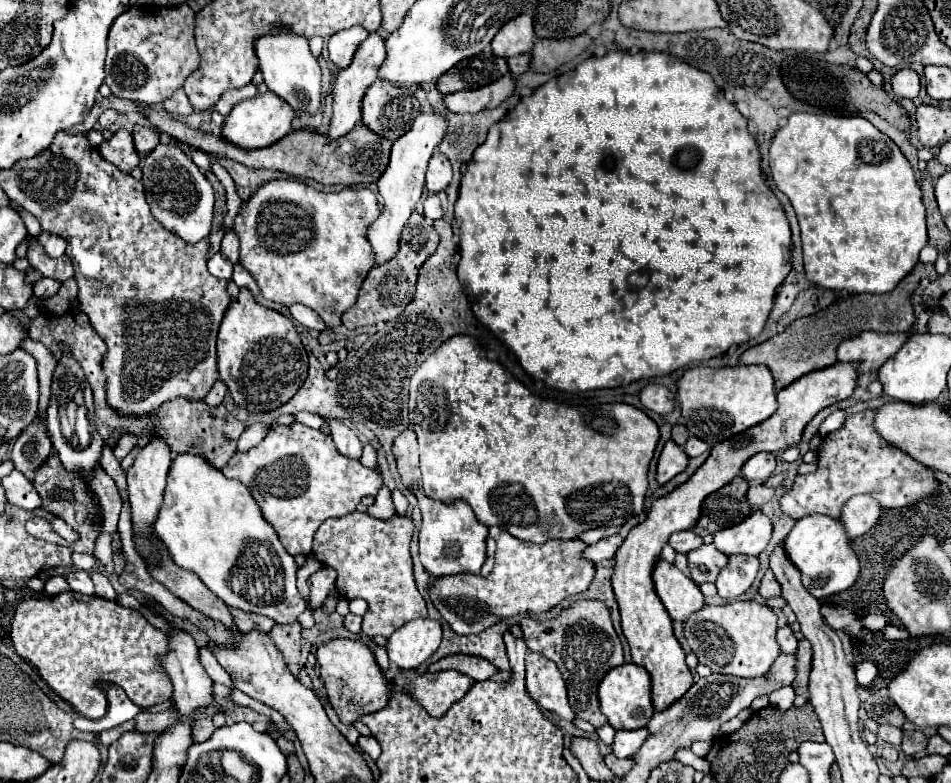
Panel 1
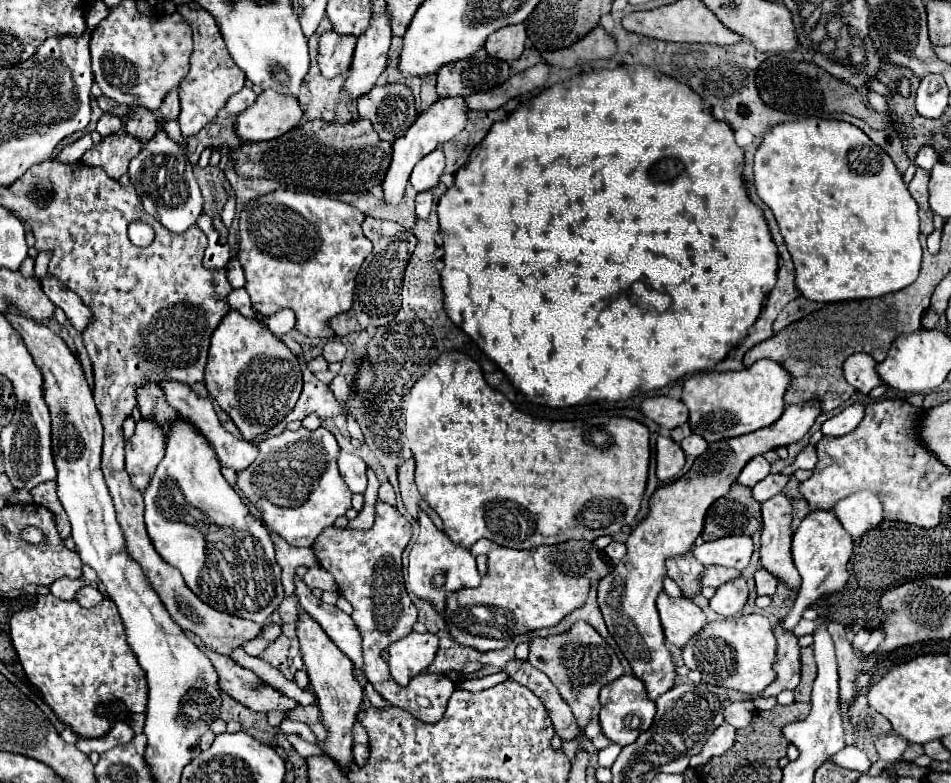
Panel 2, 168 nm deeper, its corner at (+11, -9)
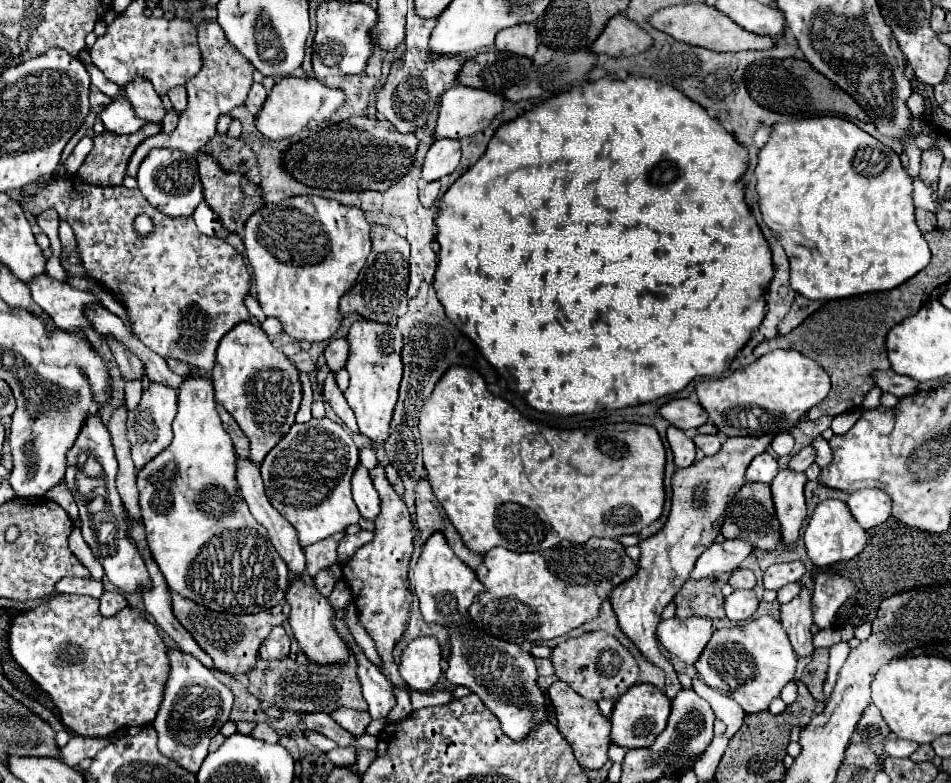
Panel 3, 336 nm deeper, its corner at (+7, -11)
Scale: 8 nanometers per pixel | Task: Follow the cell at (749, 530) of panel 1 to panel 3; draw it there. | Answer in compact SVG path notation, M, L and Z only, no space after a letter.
M723 540L713 542L695 562L691 572L693 580L711 576L713 572L731 572L753 552L753 546L743 540Z

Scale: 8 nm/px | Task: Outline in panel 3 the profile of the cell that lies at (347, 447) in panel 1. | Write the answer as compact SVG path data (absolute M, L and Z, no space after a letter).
M357 464L353 476L351 476L351 490L353 490L353 500L361 512L363 518L375 520L379 512L379 496L373 488L369 470L363 464Z

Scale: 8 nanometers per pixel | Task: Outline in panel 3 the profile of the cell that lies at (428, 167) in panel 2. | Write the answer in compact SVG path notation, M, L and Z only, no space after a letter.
M435 140L425 156L425 164L421 170L423 182L441 180L443 176L449 176L461 158L461 146L457 140Z

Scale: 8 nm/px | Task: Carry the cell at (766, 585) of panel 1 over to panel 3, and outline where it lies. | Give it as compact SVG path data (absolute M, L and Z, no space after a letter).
M787 562L787 564L773 564L763 574L763 584L767 590L779 590L785 584L799 582L799 578L805 574L803 562Z

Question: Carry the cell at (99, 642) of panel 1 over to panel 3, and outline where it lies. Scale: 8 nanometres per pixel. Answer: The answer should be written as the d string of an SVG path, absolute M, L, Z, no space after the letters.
M53 594L37 608L15 616L9 630L9 652L51 696L65 728L89 738L109 736L125 726L151 724L161 704L163 684L169 670L167 646L143 612L127 606L107 618L99 612L99 600L75 594Z

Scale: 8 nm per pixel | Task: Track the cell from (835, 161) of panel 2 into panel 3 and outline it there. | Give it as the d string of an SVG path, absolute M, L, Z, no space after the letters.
M819 116L819 118L807 118L799 122L785 122L773 126L769 142L759 150L759 164L755 168L757 174L757 194L759 194L759 208L763 214L765 224L775 232L781 246L785 248L789 262L791 262L791 288L811 300L835 300L835 298L849 298L857 294L867 292L885 292L901 286L909 278L913 278L917 272L921 272L931 256L929 246L923 238L923 234L917 228L915 222L915 206L913 206L913 186L907 170L901 166L899 156L873 136L869 136L865 130L855 126L853 122L839 118L839 116Z

